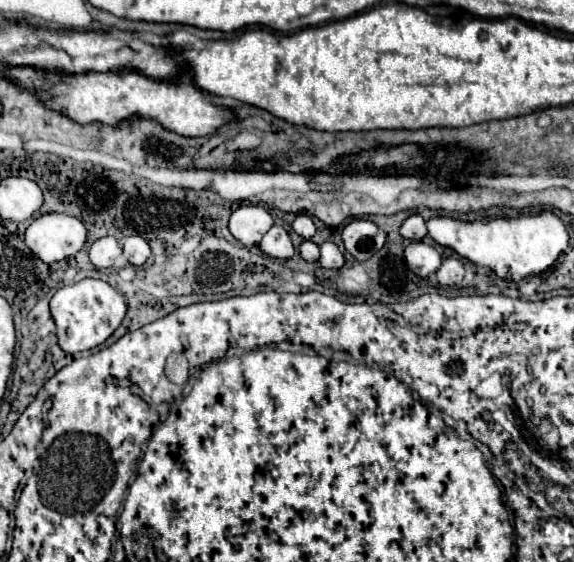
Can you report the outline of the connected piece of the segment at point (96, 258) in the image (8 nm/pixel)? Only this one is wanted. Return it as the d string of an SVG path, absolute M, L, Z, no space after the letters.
M113 236L99 238L89 248L89 258L95 268L113 268L119 256L121 256L121 246Z

